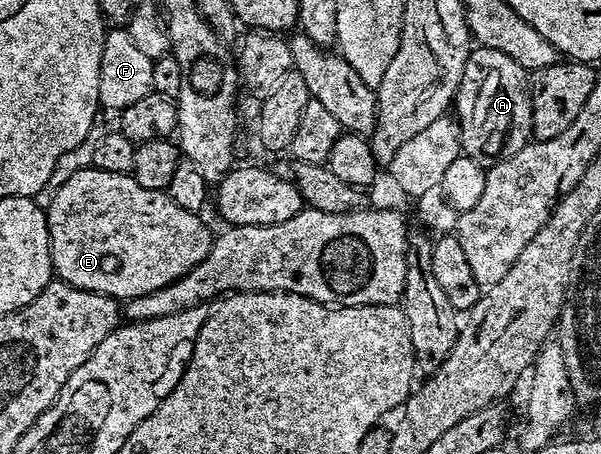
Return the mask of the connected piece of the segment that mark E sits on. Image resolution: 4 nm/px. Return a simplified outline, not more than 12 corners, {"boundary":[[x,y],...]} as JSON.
{"boundary":[[93,166],[46,208],[57,279],[119,302],[208,254],[165,191]]}

